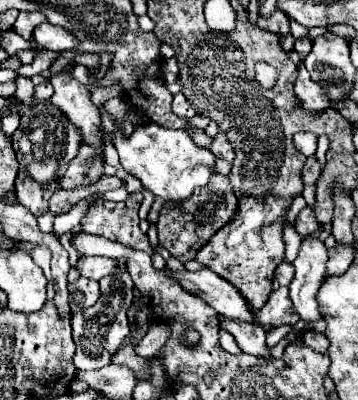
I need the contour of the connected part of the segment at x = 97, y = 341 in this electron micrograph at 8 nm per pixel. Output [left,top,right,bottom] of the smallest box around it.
[71,260,133,370]

